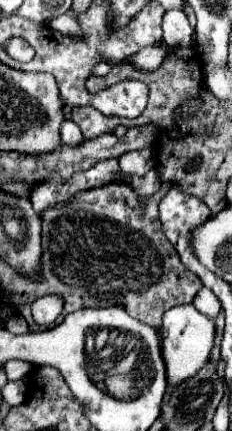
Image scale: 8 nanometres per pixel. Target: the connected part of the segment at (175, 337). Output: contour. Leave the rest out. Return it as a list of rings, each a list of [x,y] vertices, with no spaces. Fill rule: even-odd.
[[[178,305],[164,313],[162,327],[158,329],[158,335],[160,335],[164,365],[166,365],[166,379],[168,379],[168,385],[172,389],[176,389],[188,377],[194,377],[210,361],[216,329],[210,319],[206,319],[204,315],[200,315],[194,309],[194,305]]]

